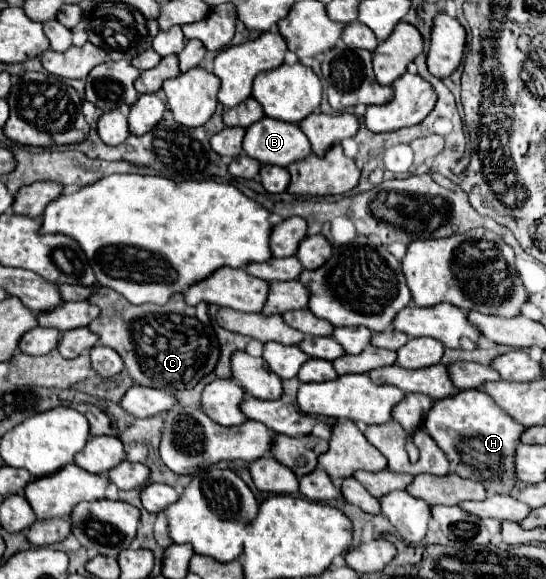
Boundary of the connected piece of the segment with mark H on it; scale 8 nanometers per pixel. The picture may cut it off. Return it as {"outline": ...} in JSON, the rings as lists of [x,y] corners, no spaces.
{"outline":[[[463,390],[451,398],[437,400],[425,416],[423,430],[445,452],[447,460],[461,478],[483,482],[489,494],[509,494],[515,478],[515,448],[525,430],[505,414],[489,394],[481,390]]]}

